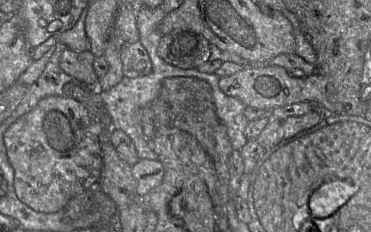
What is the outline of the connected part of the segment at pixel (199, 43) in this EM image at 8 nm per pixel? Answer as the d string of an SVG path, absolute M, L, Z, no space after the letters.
M176 29L162 35L157 53L165 62L180 69L197 69L211 56L209 41L191 29Z

